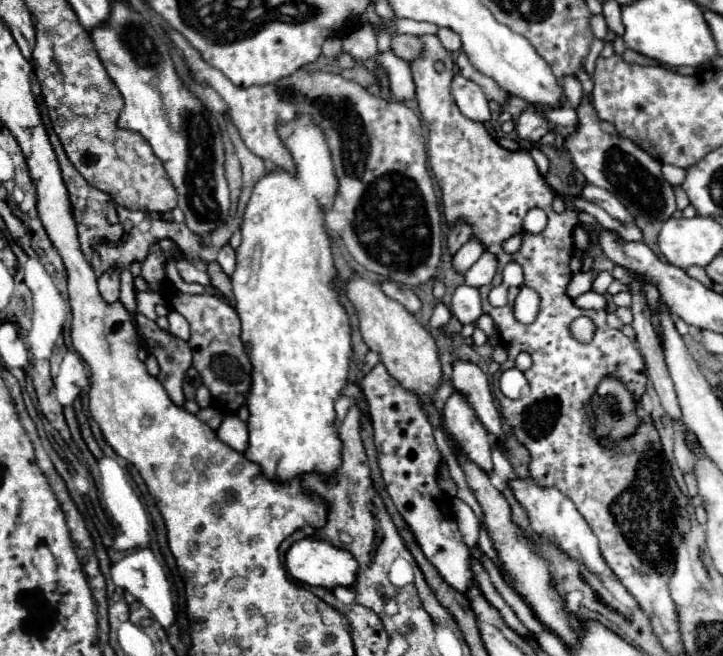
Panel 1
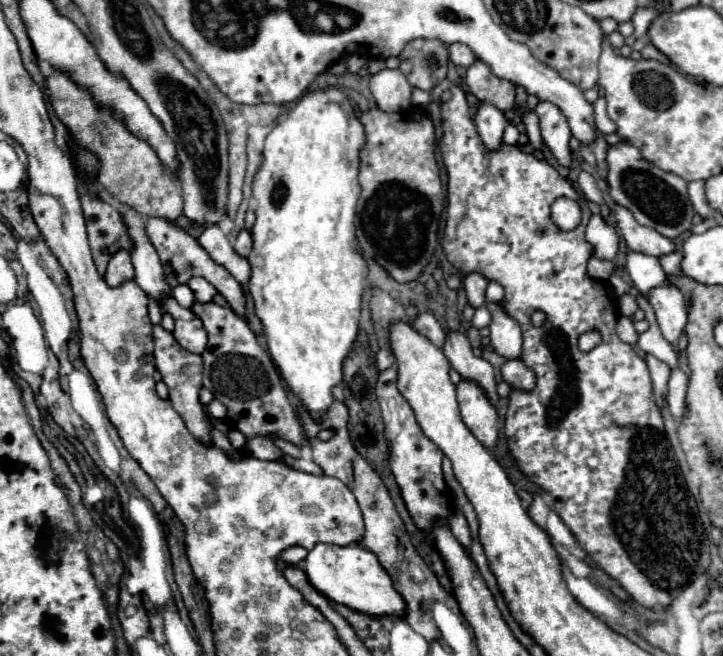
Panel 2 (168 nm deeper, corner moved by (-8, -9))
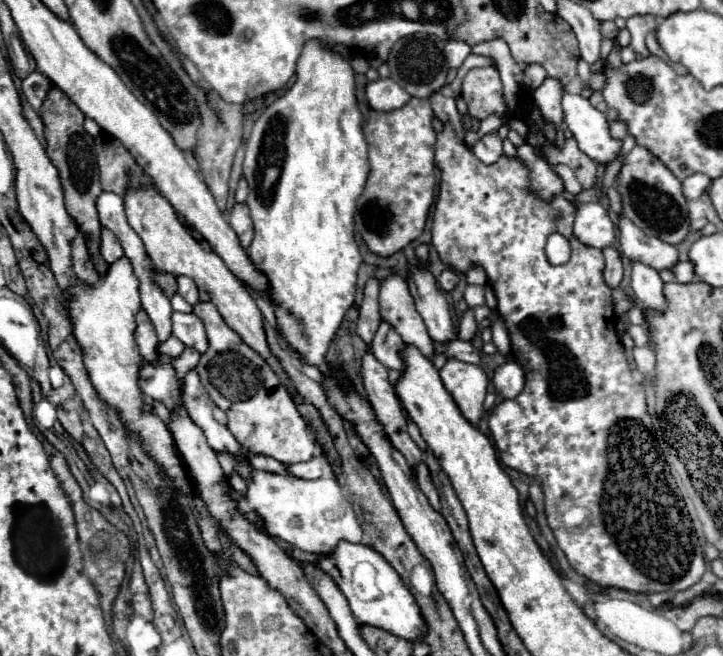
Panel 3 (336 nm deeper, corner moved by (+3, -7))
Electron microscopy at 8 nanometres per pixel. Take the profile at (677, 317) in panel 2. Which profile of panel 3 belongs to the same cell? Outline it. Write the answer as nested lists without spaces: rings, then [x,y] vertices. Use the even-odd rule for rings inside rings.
[[[635,264],[631,272],[631,288],[635,300],[641,308],[655,310],[663,314],[667,310],[667,298],[663,294],[663,280],[659,278],[657,270],[649,268],[647,264]]]

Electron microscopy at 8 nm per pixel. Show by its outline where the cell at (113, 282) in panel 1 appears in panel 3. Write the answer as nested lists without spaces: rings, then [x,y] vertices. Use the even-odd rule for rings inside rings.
[[[107,228],[101,230],[101,256],[109,266],[123,256],[123,248],[121,248],[117,236],[113,236],[113,232],[109,232]]]

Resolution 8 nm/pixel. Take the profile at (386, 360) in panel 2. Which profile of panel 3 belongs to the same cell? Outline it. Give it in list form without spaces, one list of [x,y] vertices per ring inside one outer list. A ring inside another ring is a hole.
[[[381,322],[369,350],[371,354],[383,364],[387,366],[389,370],[397,370],[401,372],[403,370],[403,360],[399,356],[399,350],[403,348],[403,340],[401,336],[387,324],[387,322]]]

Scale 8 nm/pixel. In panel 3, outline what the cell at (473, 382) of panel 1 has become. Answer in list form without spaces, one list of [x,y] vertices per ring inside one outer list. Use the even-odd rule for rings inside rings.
[[[413,268],[409,272],[409,276],[411,276],[409,278],[411,296],[415,298],[417,312],[421,314],[431,340],[435,340],[435,342],[455,340],[457,332],[451,322],[449,306],[447,306],[443,294],[439,292],[431,272],[427,272],[425,268]]]

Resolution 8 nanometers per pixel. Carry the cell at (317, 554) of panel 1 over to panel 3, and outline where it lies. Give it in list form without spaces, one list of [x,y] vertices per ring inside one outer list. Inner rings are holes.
[[[339,542],[335,550],[331,550],[329,554],[323,554],[317,562],[313,562],[313,566],[333,578],[333,582],[339,586],[339,590],[347,598],[351,612],[359,624],[385,628],[387,632],[393,632],[395,636],[401,636],[405,640],[423,638],[425,620],[419,612],[419,606],[413,594],[407,590],[407,586],[397,576],[397,572],[389,566],[389,562],[381,554],[377,554],[373,548],[365,544]]]

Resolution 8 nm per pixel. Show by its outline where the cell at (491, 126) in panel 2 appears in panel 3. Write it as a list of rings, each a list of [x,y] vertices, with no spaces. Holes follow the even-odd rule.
[[[489,132],[485,136],[481,136],[475,144],[473,144],[473,154],[485,162],[485,164],[493,164],[497,162],[497,158],[503,154],[501,150],[501,138],[497,136],[497,132]]]

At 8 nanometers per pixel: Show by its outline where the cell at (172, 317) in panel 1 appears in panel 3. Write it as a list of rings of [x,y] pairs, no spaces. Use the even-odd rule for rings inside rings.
[[[173,312],[171,316],[173,322],[173,336],[179,338],[187,348],[193,348],[197,352],[205,352],[207,340],[205,340],[205,328],[201,320],[193,314],[183,314],[183,312]]]

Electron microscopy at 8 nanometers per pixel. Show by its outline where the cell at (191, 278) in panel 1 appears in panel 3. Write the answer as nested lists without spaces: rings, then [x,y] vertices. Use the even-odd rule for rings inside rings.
[[[179,276],[179,278],[177,278],[177,292],[179,292],[189,304],[193,304],[193,306],[199,302],[197,286],[195,286],[195,282],[193,282],[191,278],[187,278],[187,276]]]

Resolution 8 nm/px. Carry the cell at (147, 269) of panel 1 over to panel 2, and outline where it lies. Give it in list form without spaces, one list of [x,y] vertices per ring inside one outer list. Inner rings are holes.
[[[148,218],[146,220],[146,234],[148,234],[152,246],[156,248],[158,256],[162,260],[166,280],[168,280],[168,284],[172,288],[174,286],[180,286],[180,284],[186,284],[188,278],[204,276],[226,298],[226,302],[230,304],[230,308],[238,316],[244,316],[246,314],[246,296],[244,296],[242,286],[234,280],[234,276],[222,264],[218,264],[218,262],[214,262],[210,258],[210,254],[198,244],[198,240],[194,236],[190,236],[184,228],[180,228],[178,224],[174,224],[172,220],[166,220],[166,218]]]

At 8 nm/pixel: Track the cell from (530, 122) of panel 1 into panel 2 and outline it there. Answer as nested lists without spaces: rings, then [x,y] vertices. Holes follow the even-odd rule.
[[[538,102],[536,114],[540,118],[540,130],[542,130],[542,140],[544,144],[552,150],[554,158],[560,162],[560,166],[570,168],[572,166],[572,156],[570,156],[570,126],[568,118],[564,118],[562,110],[552,104],[552,102]]]

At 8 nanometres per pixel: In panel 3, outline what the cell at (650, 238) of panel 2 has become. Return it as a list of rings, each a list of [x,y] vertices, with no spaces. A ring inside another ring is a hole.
[[[623,214],[619,216],[619,244],[621,252],[629,260],[643,262],[655,270],[671,268],[679,260],[675,246],[665,244],[663,240],[657,240],[655,236],[641,232],[641,228],[637,228]]]

